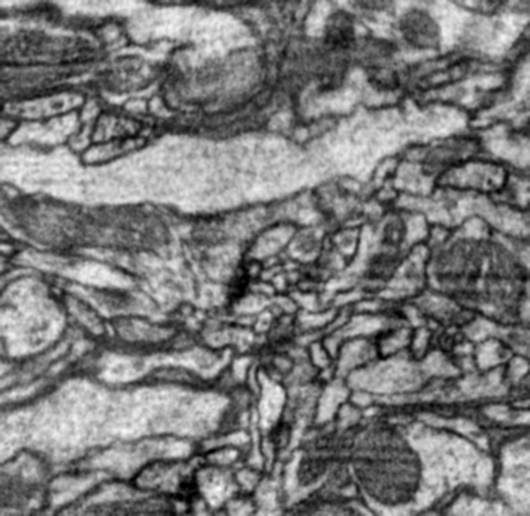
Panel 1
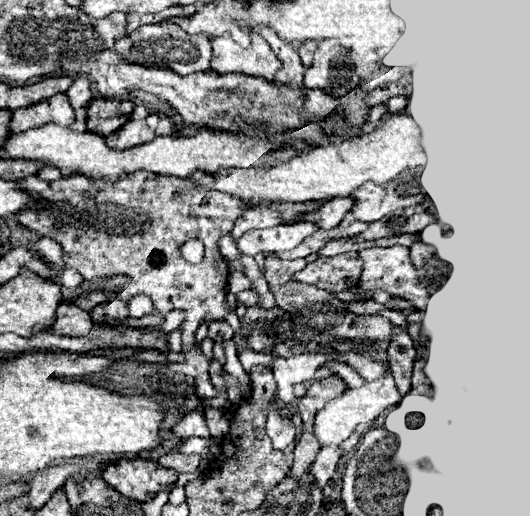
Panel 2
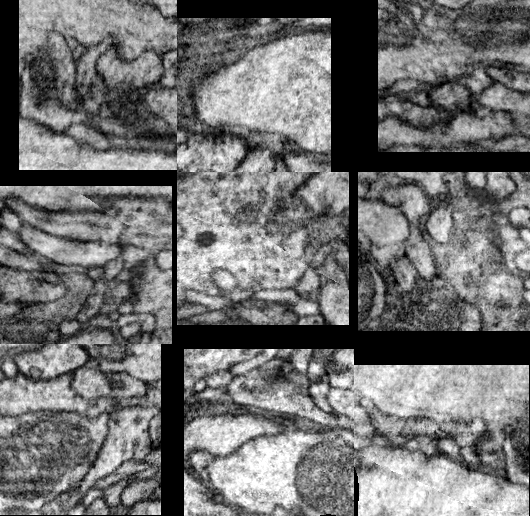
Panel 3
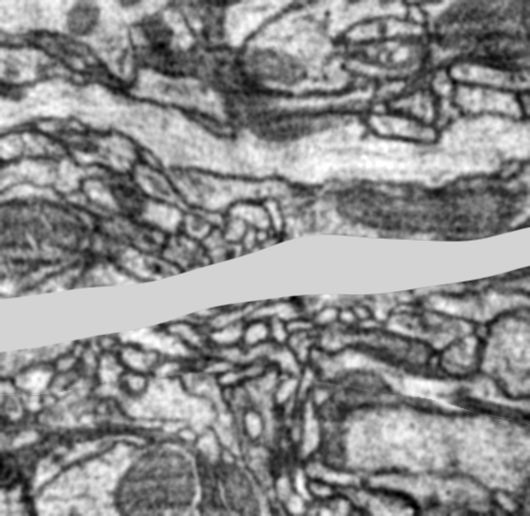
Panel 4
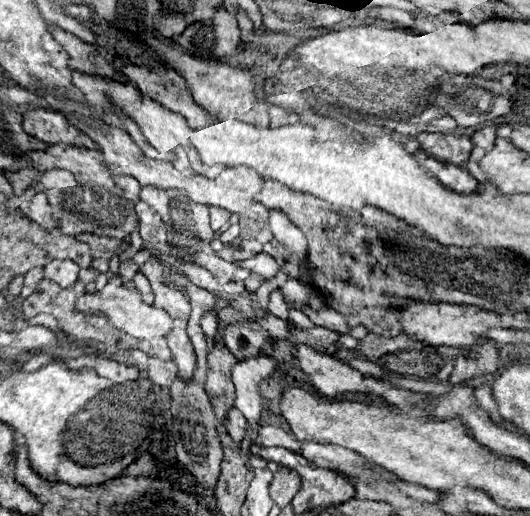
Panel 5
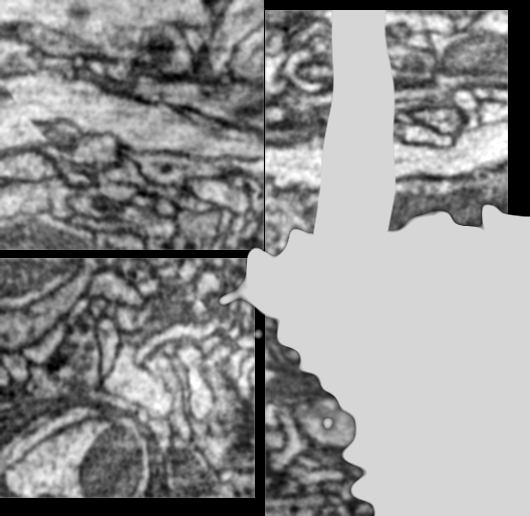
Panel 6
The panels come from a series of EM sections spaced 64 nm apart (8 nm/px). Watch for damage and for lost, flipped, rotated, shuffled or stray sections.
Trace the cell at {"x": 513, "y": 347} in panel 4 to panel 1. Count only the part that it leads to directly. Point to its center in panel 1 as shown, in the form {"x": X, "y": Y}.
{"x": 29, "y": 317}

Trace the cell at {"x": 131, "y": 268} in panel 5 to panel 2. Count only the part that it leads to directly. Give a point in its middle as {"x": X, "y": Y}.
{"x": 400, "y": 353}

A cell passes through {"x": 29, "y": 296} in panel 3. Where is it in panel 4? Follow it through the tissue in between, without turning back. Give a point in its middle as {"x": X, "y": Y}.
{"x": 182, "y": 252}

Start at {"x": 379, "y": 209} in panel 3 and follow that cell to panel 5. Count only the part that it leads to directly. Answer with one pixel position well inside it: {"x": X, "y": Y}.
{"x": 124, "y": 305}

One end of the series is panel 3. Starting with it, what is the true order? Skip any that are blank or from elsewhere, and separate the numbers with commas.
3, 2, 6, 4, 1, 5

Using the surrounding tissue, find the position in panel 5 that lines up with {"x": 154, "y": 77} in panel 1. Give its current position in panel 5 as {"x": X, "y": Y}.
{"x": 434, "y": 95}

